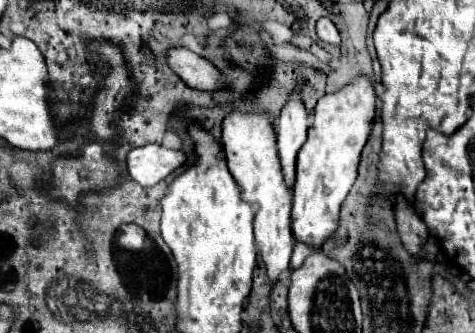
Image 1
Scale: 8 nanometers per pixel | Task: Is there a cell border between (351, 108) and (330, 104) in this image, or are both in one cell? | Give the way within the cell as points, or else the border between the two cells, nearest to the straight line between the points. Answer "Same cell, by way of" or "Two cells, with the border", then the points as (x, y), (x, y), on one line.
Same cell, by way of (333, 113)

